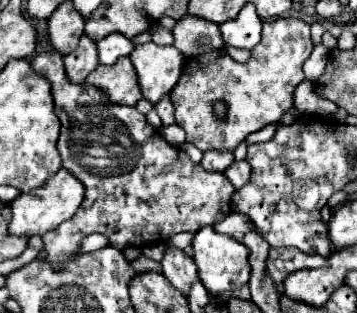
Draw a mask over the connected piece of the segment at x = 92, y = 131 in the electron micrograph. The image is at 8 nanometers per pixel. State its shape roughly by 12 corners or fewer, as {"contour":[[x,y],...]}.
{"contour":[[52,85],[62,167],[86,189],[42,237],[54,271],[82,239],[164,243],[230,213],[222,173],[192,163],[134,107]]}

